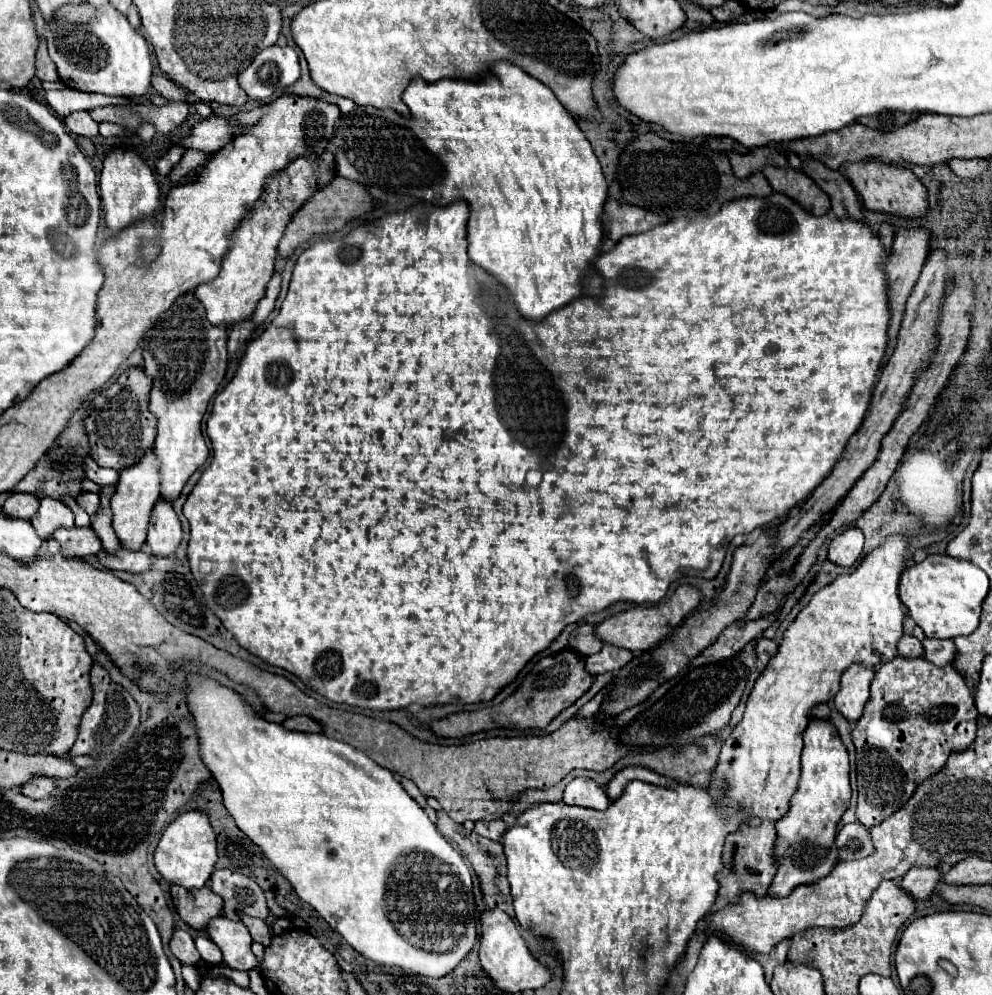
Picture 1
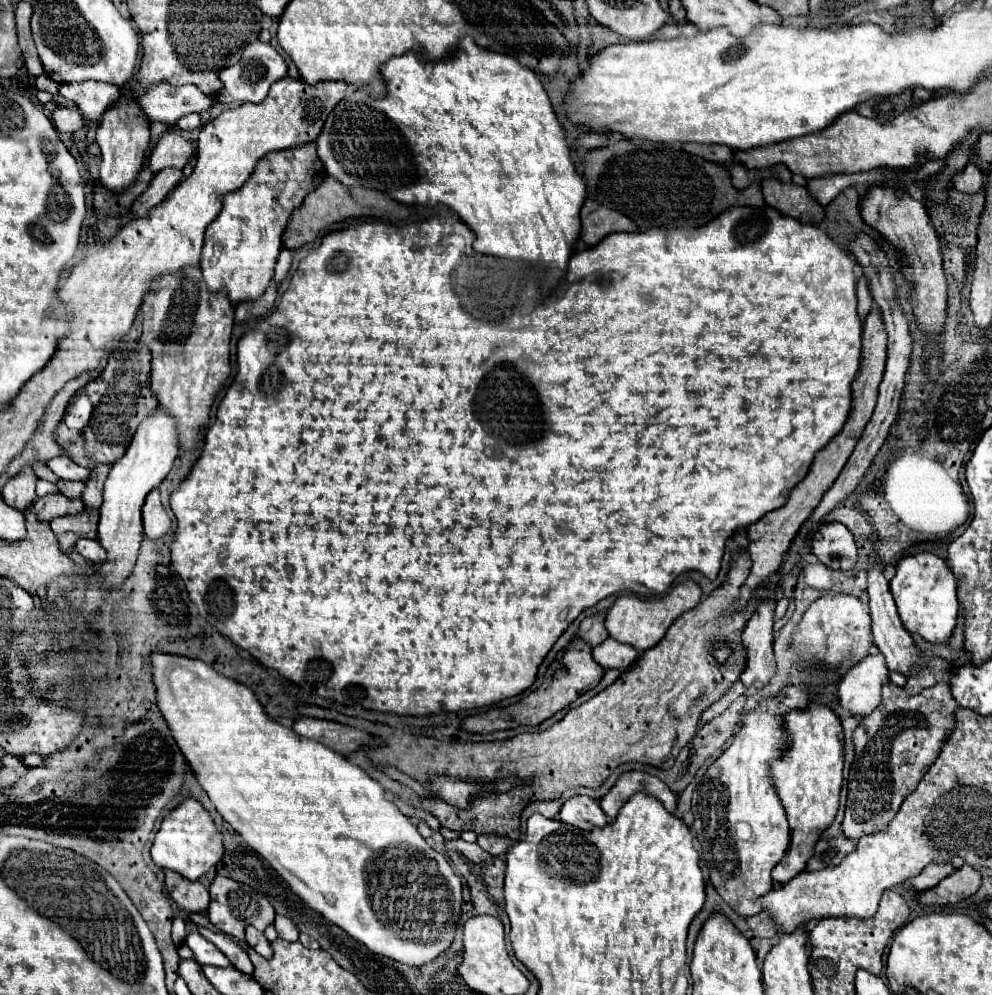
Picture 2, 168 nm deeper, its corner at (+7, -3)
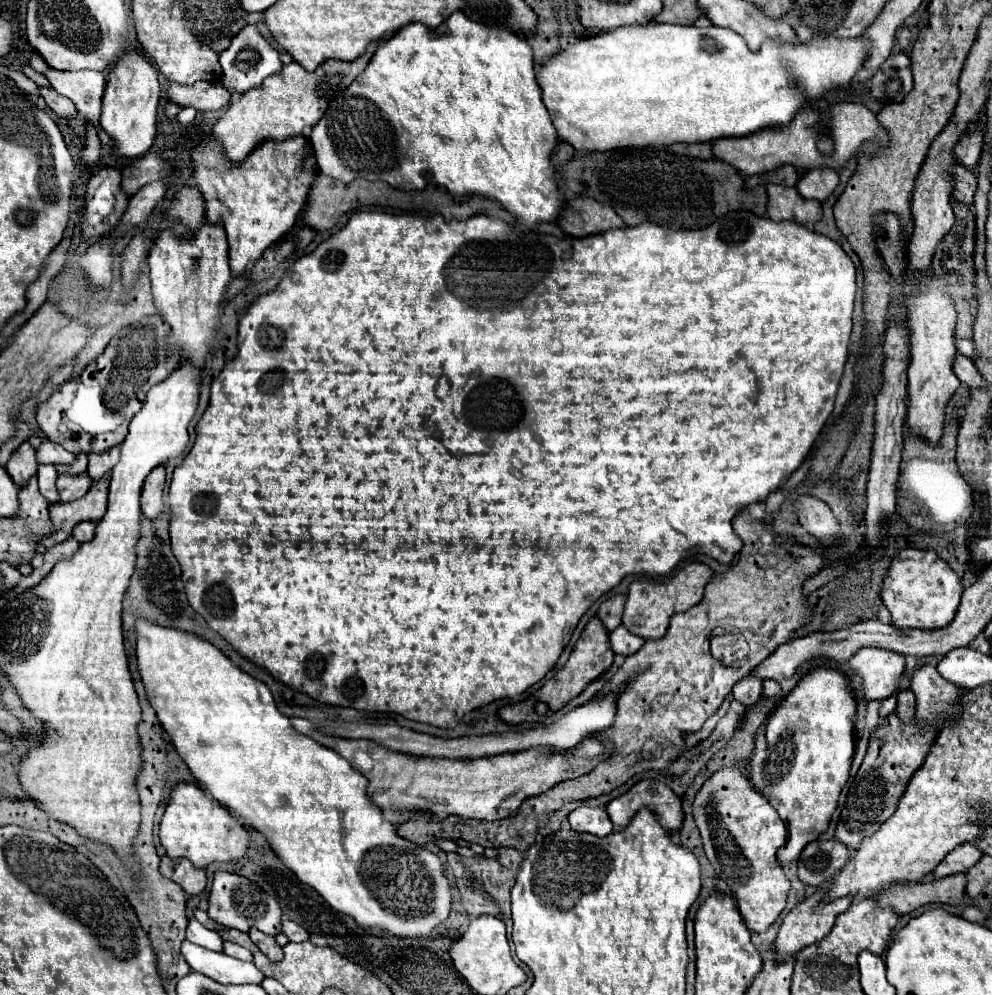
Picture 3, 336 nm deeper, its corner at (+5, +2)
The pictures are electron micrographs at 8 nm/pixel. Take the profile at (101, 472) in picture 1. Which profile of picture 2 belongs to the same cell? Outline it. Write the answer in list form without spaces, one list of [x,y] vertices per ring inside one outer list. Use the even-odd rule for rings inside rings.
[[[64,455],[52,457],[52,459],[48,461],[48,467],[52,469],[54,475],[58,475],[58,477],[64,479],[64,481],[86,481],[88,475],[90,475],[90,473],[88,473],[90,469],[72,463],[72,461],[70,461],[68,457],[64,457]]]

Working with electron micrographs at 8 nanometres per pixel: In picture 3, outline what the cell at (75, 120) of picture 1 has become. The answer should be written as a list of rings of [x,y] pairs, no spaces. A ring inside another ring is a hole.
[[[40,88],[40,94],[42,98],[46,100],[48,108],[52,108],[58,116],[62,118],[74,118],[78,112],[76,112],[76,106],[70,102],[70,98],[66,96],[60,96],[58,92],[54,92],[52,88]]]

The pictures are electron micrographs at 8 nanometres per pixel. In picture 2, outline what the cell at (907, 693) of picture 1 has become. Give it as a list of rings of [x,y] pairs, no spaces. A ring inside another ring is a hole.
[[[894,683],[882,687],[882,703],[862,719],[854,731],[856,759],[848,777],[848,801],[842,821],[842,835],[858,841],[862,835],[878,833],[888,827],[928,767],[940,755],[948,729],[954,725],[958,703],[950,695],[948,683],[936,683],[920,695],[910,697]]]

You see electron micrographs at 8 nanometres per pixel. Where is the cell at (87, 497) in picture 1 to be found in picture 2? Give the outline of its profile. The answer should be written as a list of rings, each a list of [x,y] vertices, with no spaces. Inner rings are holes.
[[[58,481],[58,491],[62,491],[70,499],[80,497],[82,489],[84,489],[84,483],[82,481]]]

